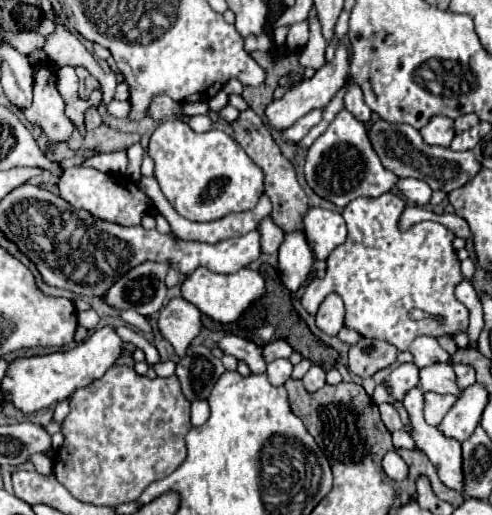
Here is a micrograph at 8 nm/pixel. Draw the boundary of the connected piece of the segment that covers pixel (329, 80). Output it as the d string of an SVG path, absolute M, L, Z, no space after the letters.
M341 41L341 43L337 45L337 49L335 49L333 61L325 63L325 65L315 73L313 79L305 79L299 87L289 89L283 99L273 101L273 103L267 107L265 115L267 115L269 123L271 123L271 127L275 127L275 129L287 129L287 127L291 127L297 119L301 119L305 113L309 113L311 109L323 109L323 107L331 101L331 97L345 85L347 73L349 73L349 51L347 51L347 45Z

